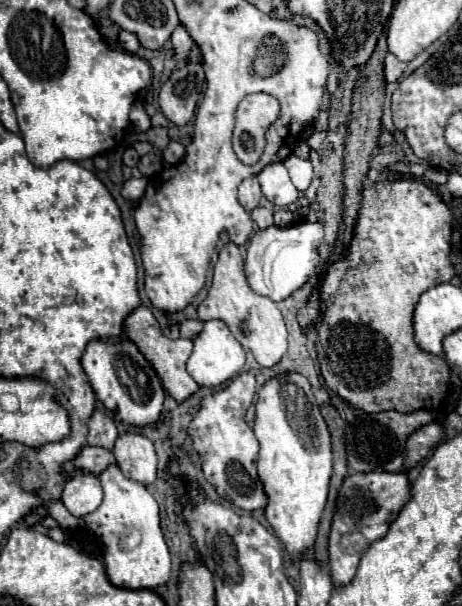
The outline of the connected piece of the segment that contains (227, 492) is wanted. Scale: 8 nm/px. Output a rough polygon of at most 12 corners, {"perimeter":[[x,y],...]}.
{"perimeter":[[252,372],[202,398],[188,426],[206,480],[242,510],[266,506],[246,410]]}

